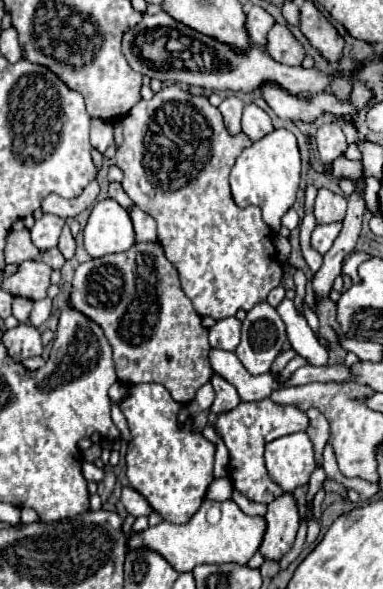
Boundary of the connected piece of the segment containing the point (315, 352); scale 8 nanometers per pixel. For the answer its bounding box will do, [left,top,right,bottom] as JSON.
[277,299,327,365]

